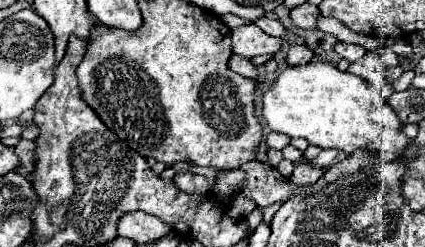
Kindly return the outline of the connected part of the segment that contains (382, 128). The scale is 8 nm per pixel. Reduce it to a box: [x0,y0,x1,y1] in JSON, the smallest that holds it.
[263,62,409,162]

